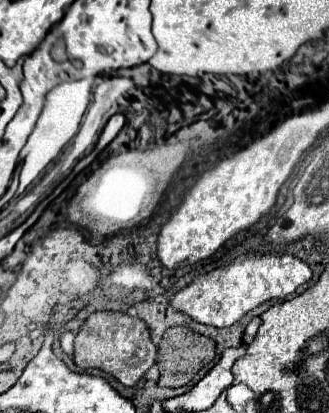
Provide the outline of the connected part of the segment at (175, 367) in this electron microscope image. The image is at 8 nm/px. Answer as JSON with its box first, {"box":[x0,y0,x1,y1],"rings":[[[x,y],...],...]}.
{"box":[157,327,215,387],"rings":[[[171,327],[163,333],[163,339],[157,349],[157,367],[159,367],[159,387],[183,387],[187,385],[203,367],[215,359],[215,341],[199,335],[187,327]]]}

